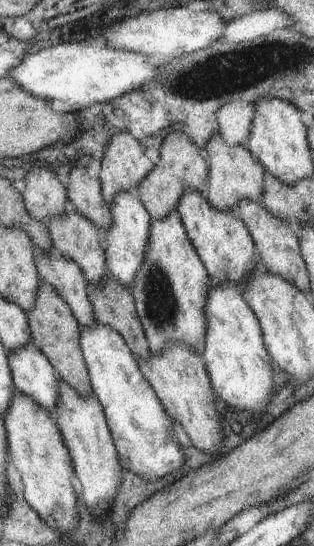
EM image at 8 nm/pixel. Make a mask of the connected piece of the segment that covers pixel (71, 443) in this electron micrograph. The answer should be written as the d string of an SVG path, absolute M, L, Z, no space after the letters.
M58 376L55 424L69 450L73 466L82 485L80 500L98 518L108 518L108 512L100 512L100 506L113 506L122 480L122 464L104 416L104 410L94 394L80 396Z

